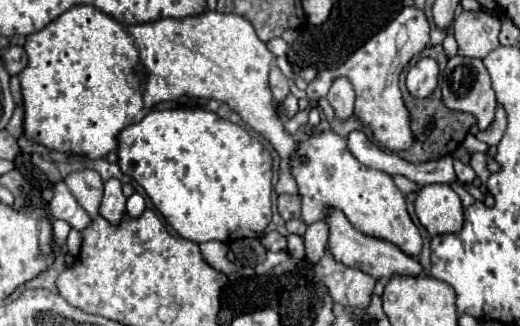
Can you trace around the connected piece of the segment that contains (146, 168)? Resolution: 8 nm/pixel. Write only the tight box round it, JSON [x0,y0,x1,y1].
[117,108,273,244]

